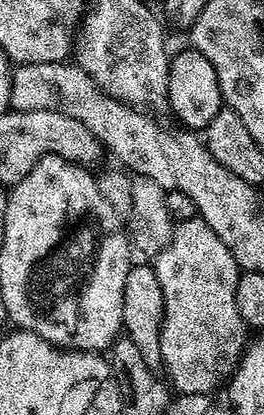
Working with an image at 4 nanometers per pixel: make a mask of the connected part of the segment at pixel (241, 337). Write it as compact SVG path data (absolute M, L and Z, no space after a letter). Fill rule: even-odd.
M196 216L180 222L174 228L171 243L155 258L155 268L159 287L163 287L165 304L165 321L161 325L161 364L164 376L178 394L212 394L212 389L220 385L222 388L233 376L247 344L247 326L237 306L239 270L235 259L231 251L223 247L223 239L219 239L219 235L215 235L215 231L211 231L211 227L207 227L207 223Z

